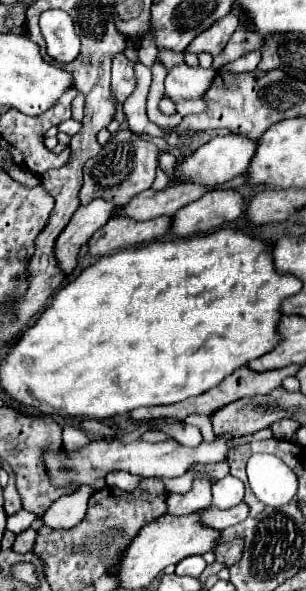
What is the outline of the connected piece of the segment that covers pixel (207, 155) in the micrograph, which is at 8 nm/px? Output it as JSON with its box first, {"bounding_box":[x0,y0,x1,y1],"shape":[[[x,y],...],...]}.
{"bounding_box":[174,134,258,184],"shape":[[[228,134],[228,136],[220,136],[220,138],[212,138],[208,144],[200,146],[192,156],[188,156],[182,164],[176,164],[174,176],[178,180],[192,180],[192,182],[204,182],[204,184],[220,184],[220,182],[228,182],[240,174],[244,174],[256,154],[258,142],[244,138],[240,134]]]}

